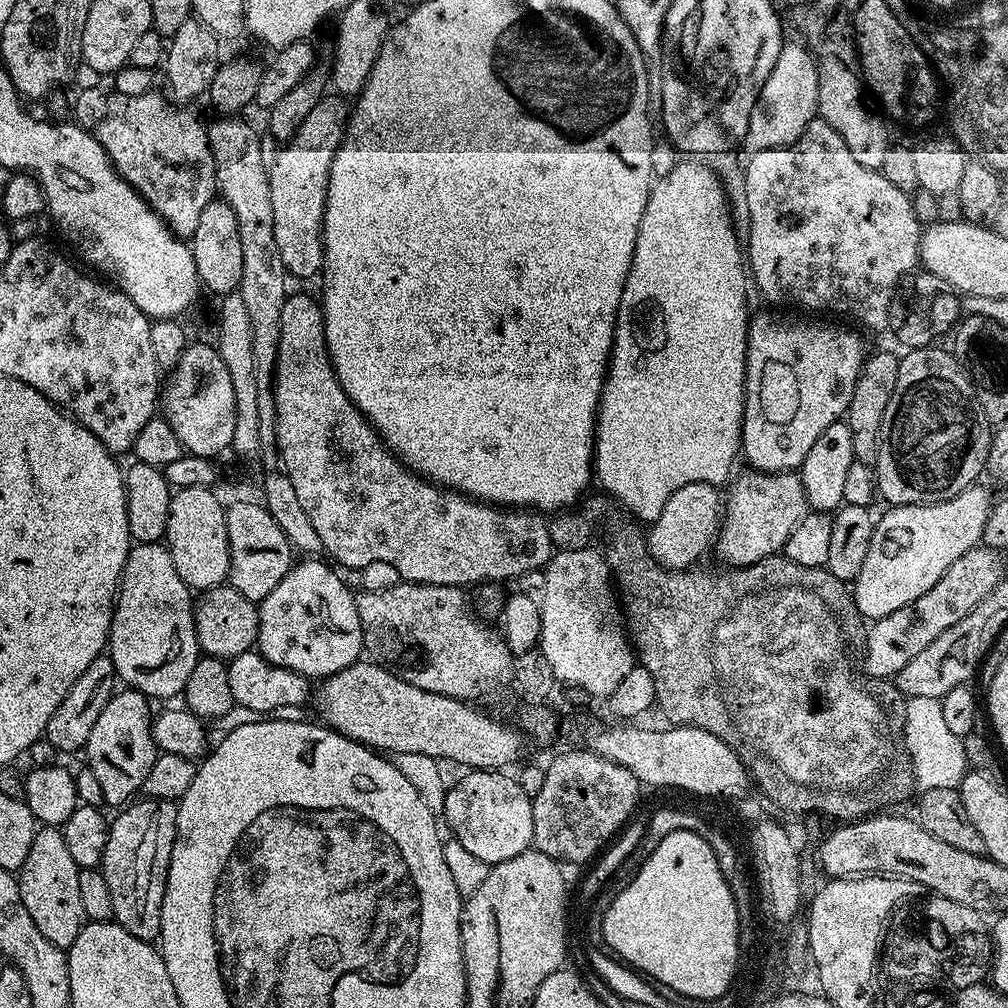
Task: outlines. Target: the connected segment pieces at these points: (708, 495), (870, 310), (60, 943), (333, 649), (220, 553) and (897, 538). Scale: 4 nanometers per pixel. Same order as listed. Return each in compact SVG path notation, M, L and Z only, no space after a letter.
M691 484L674 490L658 518L651 521L646 539L652 557L664 568L688 570L704 551L713 547L722 521L722 492L714 484Z
M817 118L810 121L810 123L806 126L804 133L802 133L794 143L788 144L782 148L762 149L751 153L750 158L752 158L752 161L749 162L748 169L745 170L744 174L742 172L742 182L744 178L744 193L742 193L742 199L749 208L750 228L750 234L746 241L746 264L750 269L750 276L754 281L755 287L757 284L757 286L760 287L770 299L781 300L784 304L797 304L800 308L809 308L809 310L812 311L809 313L812 314L820 314L816 312L837 312L840 316L849 316L850 319L857 320L857 322L861 324L861 326L859 325L861 329L869 328L872 332L880 332L888 324L888 311L892 308L892 299L896 296L896 287L899 286L900 279L902 279L907 272L910 272L910 274L915 273L918 265L920 264L920 233L922 231L922 225L918 218L915 217L914 206L912 205L912 196L909 195L909 193L903 192L898 189L897 186L894 186L894 183L888 181L880 170L862 166L862 162L858 162L854 159L854 154L850 154L850 150L846 150L843 146L837 147L837 152L832 152L832 144L834 144L834 146L842 145L842 134L838 134L838 130L834 130L834 126L830 126L826 123L826 121Z
M56 826L37 827L34 842L30 842L30 854L26 854L26 862L22 862L18 869L22 902L30 918L34 918L34 926L38 926L46 942L54 942L54 946L65 950L72 945L74 938L78 938L86 923L82 897L78 891L80 870L74 858L70 858L63 831Z
M320 558L301 560L304 560L301 564L300 561L293 563L286 578L282 578L282 582L278 582L278 586L274 586L274 590L270 590L270 594L266 594L266 598L259 601L260 625L255 647L260 656L266 658L266 662L282 666L286 670L294 670L299 676L333 676L357 663L365 651L362 622L356 609L356 596L344 585L343 578L335 572L337 569L331 563L323 564Z
M208 486L178 488L172 493L170 516L166 518L166 547L174 558L178 578L193 590L219 588L228 579L230 542L224 525L225 505Z
M980 487L967 488L954 498L933 504L898 504L875 521L862 570L856 572L850 588L852 601L865 621L886 618L886 614L922 598L962 554L977 547L994 503L987 490Z

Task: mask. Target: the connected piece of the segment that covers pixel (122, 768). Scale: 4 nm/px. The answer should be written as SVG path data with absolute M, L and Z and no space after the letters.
M117 691L110 702L102 706L102 714L98 714L98 722L94 722L94 730L90 730L86 745L86 767L94 774L94 778L98 778L104 804L108 806L127 805L143 789L144 780L150 774L150 766L154 766L158 755L152 737L154 708L151 708L153 705L149 697L143 696L141 692L123 691Z

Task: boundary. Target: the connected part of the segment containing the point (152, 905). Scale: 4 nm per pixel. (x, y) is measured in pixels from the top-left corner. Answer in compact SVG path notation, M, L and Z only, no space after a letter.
M140 798L117 811L120 813L116 820L114 816L108 825L102 871L106 886L110 886L115 923L130 930L134 938L152 942L160 934L160 911L168 881L170 854L176 837L177 807L177 801L174 800Z

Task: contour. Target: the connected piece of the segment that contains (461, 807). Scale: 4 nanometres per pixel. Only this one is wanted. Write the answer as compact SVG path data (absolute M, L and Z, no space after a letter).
M468 770L465 776L447 789L445 794L445 808L442 820L448 823L451 835L470 854L482 858L482 862L494 865L498 862L506 862L506 858L514 858L518 854L529 851L533 847L532 835L534 834L534 814L532 813L532 798L529 797L522 786L519 785L515 775L507 776L504 770Z

